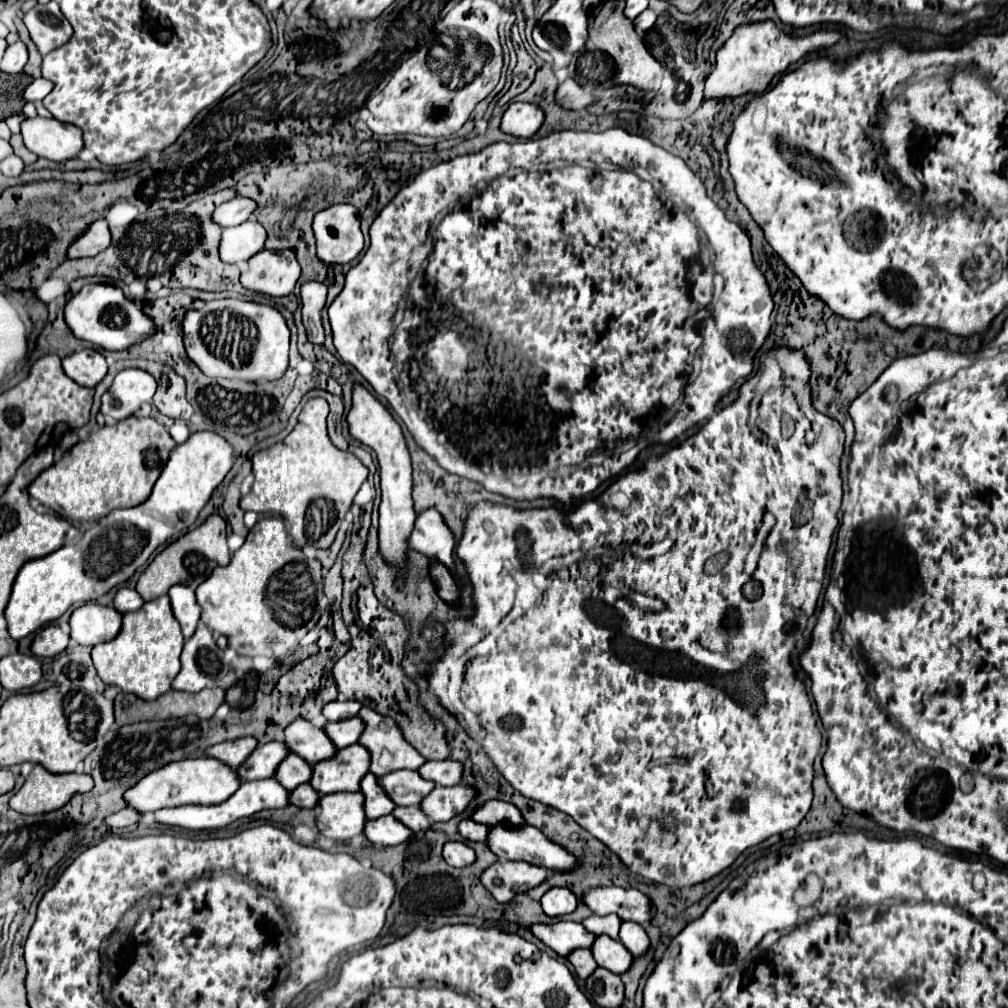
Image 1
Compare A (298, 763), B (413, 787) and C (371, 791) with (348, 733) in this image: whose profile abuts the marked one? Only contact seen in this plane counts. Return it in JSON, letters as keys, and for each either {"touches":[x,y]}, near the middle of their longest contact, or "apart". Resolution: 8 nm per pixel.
{"A":"apart","B":"apart","C":"apart"}

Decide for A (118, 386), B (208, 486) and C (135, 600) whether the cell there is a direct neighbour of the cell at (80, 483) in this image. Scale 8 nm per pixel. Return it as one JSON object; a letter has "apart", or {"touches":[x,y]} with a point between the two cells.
{"A":{"touches":[122,419]},"B":{"touches":[145,499]},"C":"apart"}

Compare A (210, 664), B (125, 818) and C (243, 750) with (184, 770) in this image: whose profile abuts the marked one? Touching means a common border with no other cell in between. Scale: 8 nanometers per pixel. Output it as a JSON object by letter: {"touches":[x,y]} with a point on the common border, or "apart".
{"A":"apart","B":{"touches":[136,810]},"C":{"touches":[221,761]}}

